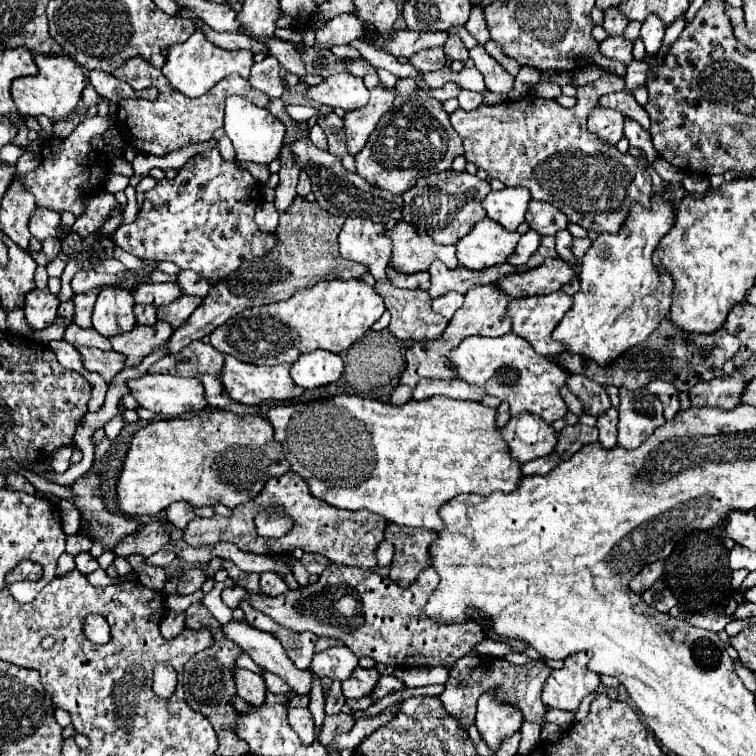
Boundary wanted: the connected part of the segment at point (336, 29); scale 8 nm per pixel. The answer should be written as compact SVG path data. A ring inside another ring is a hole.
M343 13L327 21L325 27L315 29L315 45L319 49L333 49L335 45L345 45L353 39L361 39L363 33L365 27L361 21L351 13Z

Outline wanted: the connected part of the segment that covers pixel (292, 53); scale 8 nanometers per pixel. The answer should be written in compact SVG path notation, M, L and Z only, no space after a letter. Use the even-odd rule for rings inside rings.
M271 37L271 39L259 39L259 41L265 41L269 45L269 53L275 55L279 59L279 63L291 73L297 73L299 77L299 83L305 83L305 75L307 75L307 69L305 69L305 63L301 61L301 55L299 51L293 47L293 43L289 41L281 41L277 37Z

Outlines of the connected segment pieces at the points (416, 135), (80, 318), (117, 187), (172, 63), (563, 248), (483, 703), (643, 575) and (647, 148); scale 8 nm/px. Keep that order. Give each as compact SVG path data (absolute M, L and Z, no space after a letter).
M415 93L415 97L395 99L393 107L379 119L367 145L357 153L355 167L367 183L397 195L415 185L419 177L451 169L453 159L463 153L463 141L451 127L443 103L425 93Z
M99 287L97 289L91 289L83 295L77 295L73 301L75 301L75 317L73 321L79 325L79 327L91 327L91 313L93 313L93 303L97 299L97 293L99 293Z
M109 173L107 181L105 181L105 189L107 189L109 193L123 191L127 185L129 185L129 177L125 177L125 175L115 175L115 173Z
M195 31L185 43L173 45L169 49L169 57L167 63L163 65L163 75L169 79L169 83L181 91L187 97L201 97L203 93L207 93L217 81L221 81L223 77L231 75L231 73L239 73L241 77L249 77L249 69L253 65L253 55L249 51L225 51L217 45L213 45L209 39L203 37L203 33Z
M563 229L563 231L559 231L559 233L555 235L555 239L557 239L557 253L559 253L559 257L561 257L561 259L567 259L567 261L571 261L571 263L577 263L577 259L575 259L573 253L571 253L573 235L571 235L567 229Z
M489 693L477 703L477 729L481 739L487 743L491 753L497 753L503 739L511 737L521 729L521 711L509 705L497 705Z
M655 561L647 567L641 569L641 573L629 583L629 587L635 591L635 593L645 593L665 571L665 563L663 561Z
M625 119L625 127L623 127L623 133L625 133L625 137L629 139L629 143L633 145L633 147L639 147L639 149L643 149L645 151L645 155L647 155L647 161L651 163L653 159L657 159L659 155L657 155L657 151L655 151L655 147L653 147L653 143L651 143L651 135L649 133L645 133L645 129L637 123L637 121L633 121L633 119Z

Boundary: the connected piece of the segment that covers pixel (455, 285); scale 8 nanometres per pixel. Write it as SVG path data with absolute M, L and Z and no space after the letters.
M435 261L429 267L429 275L431 275L429 295L435 299L435 297L441 297L449 291L457 291L457 293L465 295L467 289L473 287L473 285L495 283L499 277L503 277L503 269L499 265L483 269L483 271L471 271L471 269L465 269L465 267L449 269L441 261Z

